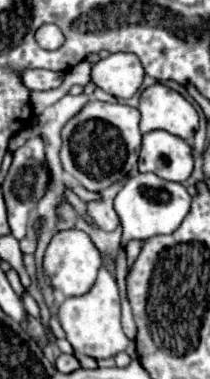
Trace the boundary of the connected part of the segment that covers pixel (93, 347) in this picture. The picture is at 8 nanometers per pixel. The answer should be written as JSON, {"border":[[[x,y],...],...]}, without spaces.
{"border":[[[100,267],[96,283],[86,295],[64,299],[64,303],[58,309],[58,319],[66,333],[66,339],[70,341],[76,353],[82,353],[94,359],[106,359],[106,357],[114,357],[116,353],[128,347],[128,337],[120,327],[118,285],[114,275],[106,267]]]}

